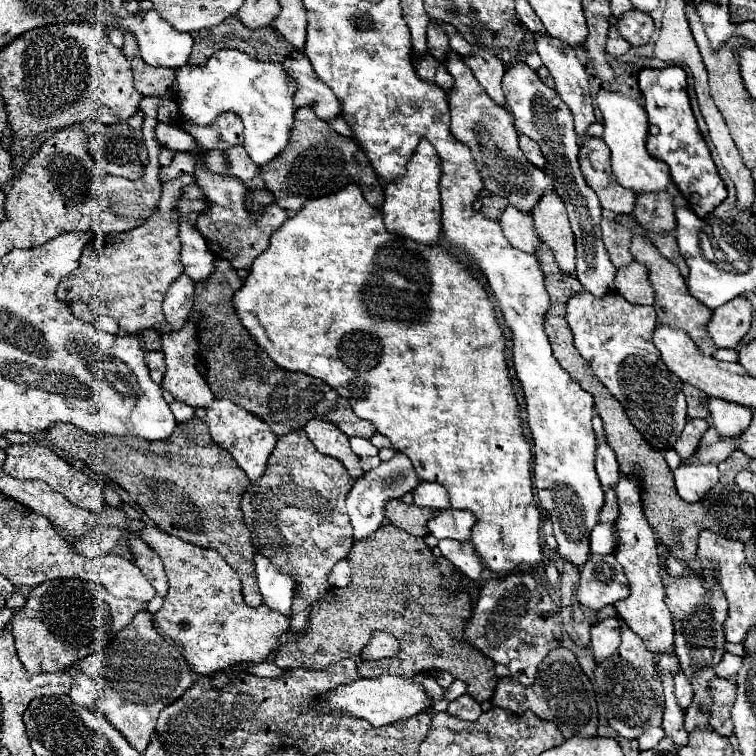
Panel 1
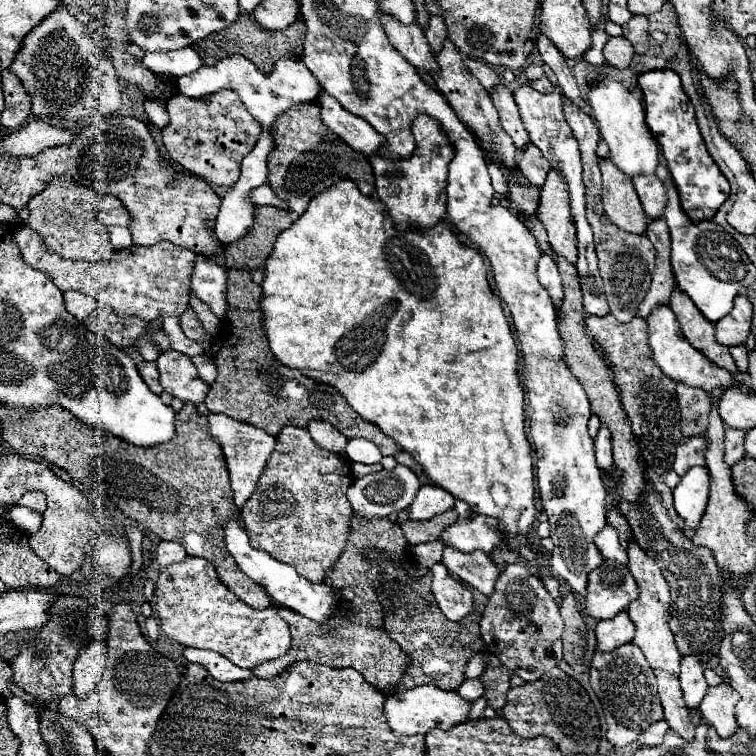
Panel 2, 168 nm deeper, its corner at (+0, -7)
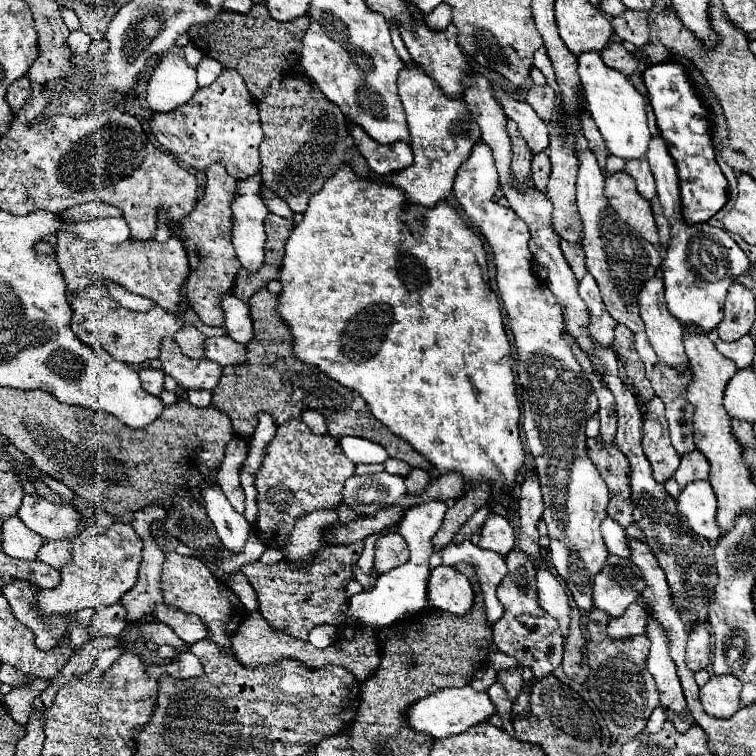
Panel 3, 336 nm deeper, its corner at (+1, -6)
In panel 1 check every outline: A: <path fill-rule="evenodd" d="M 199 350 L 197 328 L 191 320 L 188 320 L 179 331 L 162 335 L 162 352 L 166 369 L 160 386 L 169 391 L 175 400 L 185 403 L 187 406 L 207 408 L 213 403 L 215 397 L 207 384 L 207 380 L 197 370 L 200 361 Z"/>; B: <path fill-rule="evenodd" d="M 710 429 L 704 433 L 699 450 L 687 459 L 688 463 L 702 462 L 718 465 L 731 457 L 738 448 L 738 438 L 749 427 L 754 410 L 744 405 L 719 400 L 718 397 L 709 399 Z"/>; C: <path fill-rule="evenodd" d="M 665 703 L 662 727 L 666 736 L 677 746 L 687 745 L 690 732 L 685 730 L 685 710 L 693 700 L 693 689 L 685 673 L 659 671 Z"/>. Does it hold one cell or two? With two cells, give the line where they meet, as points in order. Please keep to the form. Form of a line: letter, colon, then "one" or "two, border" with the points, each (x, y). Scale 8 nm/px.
A: one
B: two, border (710, 426), (721, 436), (737, 440)
C: two, border (674, 674), (673, 692), (677, 703), (684, 710)

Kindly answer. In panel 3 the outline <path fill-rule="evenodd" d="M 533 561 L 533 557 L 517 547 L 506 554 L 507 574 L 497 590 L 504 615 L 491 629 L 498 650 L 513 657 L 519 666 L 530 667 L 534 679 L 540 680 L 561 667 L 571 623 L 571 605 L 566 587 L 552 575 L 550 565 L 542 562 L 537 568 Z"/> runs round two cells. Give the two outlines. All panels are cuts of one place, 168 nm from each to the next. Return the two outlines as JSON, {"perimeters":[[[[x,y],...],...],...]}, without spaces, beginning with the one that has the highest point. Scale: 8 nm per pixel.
{"perimeters":[[[[512,548],[505,556],[507,574],[500,583],[497,597],[504,605],[504,615],[493,625],[493,643],[498,650],[518,661],[519,666],[530,667],[535,680],[543,679],[561,667],[564,642],[554,617],[542,610],[537,593],[537,567],[534,559],[519,548]]],[[[541,563],[537,568],[537,593],[540,606],[558,622],[563,642],[569,634],[571,605],[566,587],[550,571],[550,565]]]]}

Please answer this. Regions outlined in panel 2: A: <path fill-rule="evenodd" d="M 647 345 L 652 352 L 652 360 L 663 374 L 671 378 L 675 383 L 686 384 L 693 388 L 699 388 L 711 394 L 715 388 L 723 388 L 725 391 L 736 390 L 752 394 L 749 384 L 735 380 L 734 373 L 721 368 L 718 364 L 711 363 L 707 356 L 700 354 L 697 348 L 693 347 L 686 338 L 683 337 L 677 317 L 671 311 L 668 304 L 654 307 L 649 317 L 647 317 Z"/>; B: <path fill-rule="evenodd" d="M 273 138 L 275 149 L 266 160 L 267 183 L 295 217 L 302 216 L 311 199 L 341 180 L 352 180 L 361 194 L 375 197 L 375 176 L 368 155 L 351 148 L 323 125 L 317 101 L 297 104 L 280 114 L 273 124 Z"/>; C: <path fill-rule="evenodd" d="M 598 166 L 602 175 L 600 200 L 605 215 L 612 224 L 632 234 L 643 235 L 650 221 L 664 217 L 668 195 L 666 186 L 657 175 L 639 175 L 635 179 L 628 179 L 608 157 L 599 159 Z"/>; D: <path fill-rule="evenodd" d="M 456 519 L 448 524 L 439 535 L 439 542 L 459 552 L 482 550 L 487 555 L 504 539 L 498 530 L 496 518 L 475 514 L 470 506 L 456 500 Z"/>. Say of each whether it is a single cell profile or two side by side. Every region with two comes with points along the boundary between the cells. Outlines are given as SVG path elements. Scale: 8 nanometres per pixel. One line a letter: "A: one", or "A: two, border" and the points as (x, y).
A: one
B: one
C: two, border (632, 179), (641, 209), (649, 221)
D: one

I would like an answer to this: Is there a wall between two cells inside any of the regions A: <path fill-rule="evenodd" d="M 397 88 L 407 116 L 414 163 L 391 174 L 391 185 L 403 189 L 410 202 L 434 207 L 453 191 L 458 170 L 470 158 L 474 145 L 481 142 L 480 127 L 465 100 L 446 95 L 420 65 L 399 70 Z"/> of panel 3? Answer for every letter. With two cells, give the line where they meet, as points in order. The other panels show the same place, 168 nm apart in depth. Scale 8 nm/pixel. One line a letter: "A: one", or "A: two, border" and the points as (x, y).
A: one

